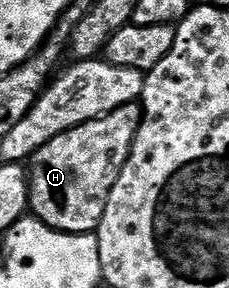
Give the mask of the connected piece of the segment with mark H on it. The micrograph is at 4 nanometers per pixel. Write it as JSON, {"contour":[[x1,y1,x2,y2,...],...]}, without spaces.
{"contour":[[132,103,120,106,120,110,112,110,112,114,104,114,92,122,84,122,84,126,56,134,56,138,40,146,28,161,29,211,57,232,72,232,76,236,97,233,104,218,104,206,108,206,108,194,112,194,112,186,116,186,116,178,120,178,120,170,124,170,124,162,128,162,132,142,141,125,142,109,137,103]]}

